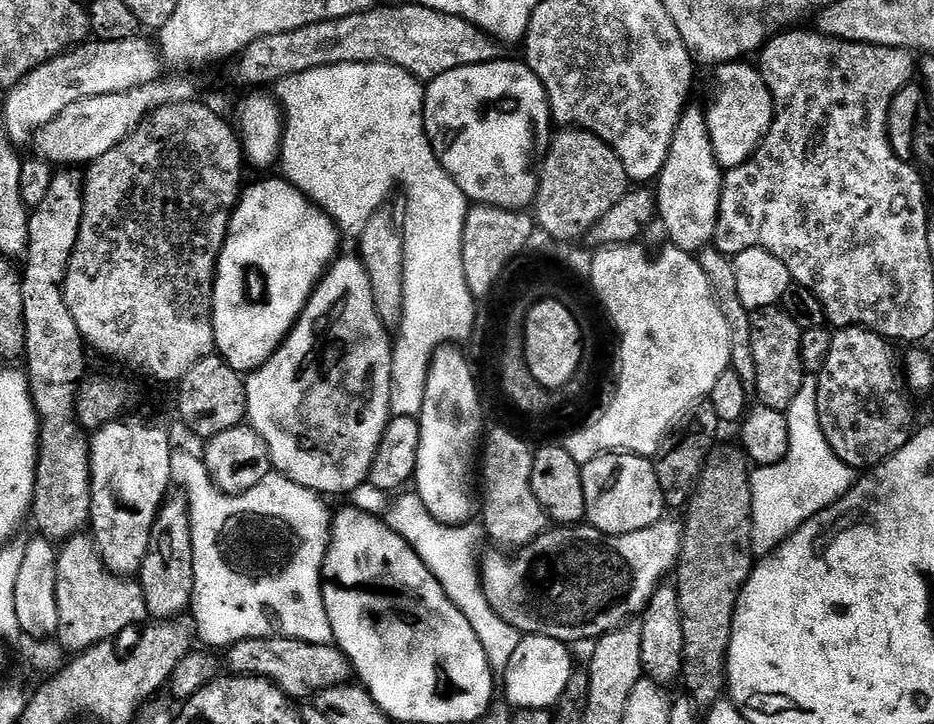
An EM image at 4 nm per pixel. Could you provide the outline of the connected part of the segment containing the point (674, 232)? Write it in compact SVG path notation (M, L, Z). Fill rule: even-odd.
M687 105L680 116L672 139L672 148L668 151L668 160L658 177L660 193L654 199L658 205L658 216L664 219L667 238L673 245L687 252L695 253L713 243L716 226L720 222L720 189L722 187L722 169L716 163L712 152L712 140L709 138L709 126L705 109Z

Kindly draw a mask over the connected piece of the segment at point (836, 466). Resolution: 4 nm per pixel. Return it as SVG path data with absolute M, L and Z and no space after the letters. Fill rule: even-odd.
M804 394L799 395L793 400L792 410L800 420L800 425L796 424L794 428L795 435L800 435L800 441L797 439L794 444L794 455L783 462L761 467L758 472L760 476L753 475L750 480L750 504L751 507L760 504L760 520L764 520L764 544L768 544L768 540L778 540L783 544L793 532L803 529L803 524L815 512L834 503L852 484L851 470L836 457L835 450L828 445L820 429L815 400L810 396L804 397Z

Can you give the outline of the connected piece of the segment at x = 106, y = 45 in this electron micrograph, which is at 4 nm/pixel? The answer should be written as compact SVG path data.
M133 38L131 40L106 40L97 39L97 44L93 42L85 42L79 46L73 47L71 50L65 51L59 56L55 56L52 60L47 60L44 64L29 72L23 80L19 81L11 89L12 92L8 96L8 101L4 104L4 120L3 123L8 129L9 137L13 141L28 141L35 133L44 125L50 123L54 118L58 117L68 106L78 102L80 99L94 98L98 95L114 95L119 96L125 92L131 91L132 88L146 86L148 83L154 83L161 79L160 60L161 53L145 38Z

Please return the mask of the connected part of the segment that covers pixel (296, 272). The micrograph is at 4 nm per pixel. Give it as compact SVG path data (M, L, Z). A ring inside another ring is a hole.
M275 179L253 183L244 206L246 235L238 245L244 299L235 305L236 348L241 358L252 364L264 364L281 351L289 332L309 307L320 275L331 266L340 248L335 219L293 184Z

